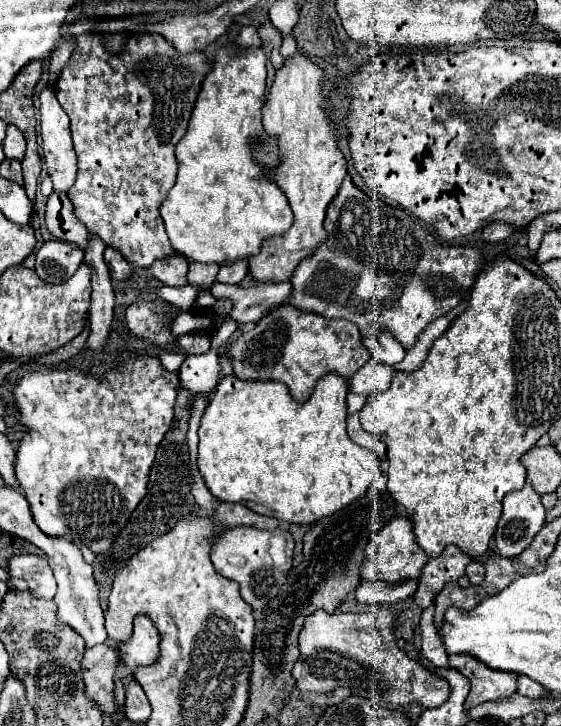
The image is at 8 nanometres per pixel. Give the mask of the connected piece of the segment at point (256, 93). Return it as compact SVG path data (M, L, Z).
M230 42L226 46L222 46L216 56L214 56L214 62L212 62L212 70L206 74L204 82L202 82L202 88L200 88L200 98L196 98L196 106L192 110L192 118L188 122L188 130L184 134L184 138L176 144L176 160L178 160L178 178L176 178L176 184L174 188L170 190L168 198L162 202L160 206L160 216L166 224L166 232L168 232L168 238L172 242L172 248L178 250L180 254L184 254L188 260L192 262L204 262L204 264L224 264L224 262L234 262L234 260L242 260L242 258L250 258L254 254L260 252L262 244L272 238L272 236L280 236L284 234L292 222L294 222L294 216L292 216L292 210L288 206L288 200L286 200L286 194L280 190L280 186L276 182L272 182L268 176L266 176L266 168L276 168L280 164L280 152L278 152L278 146L276 146L276 138L264 134L264 126L262 126L262 108L264 108L264 102L266 102L266 96L264 96L264 88L266 88L266 54L264 54L264 48L262 46L254 46L254 48L240 48L236 46L236 42Z

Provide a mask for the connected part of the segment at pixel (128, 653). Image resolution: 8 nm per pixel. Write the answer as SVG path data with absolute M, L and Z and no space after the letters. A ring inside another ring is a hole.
M138 616L134 620L134 634L132 638L118 648L120 654L120 666L116 672L116 698L122 700L122 680L132 674L136 666L146 666L156 662L158 658L158 634L154 624L146 616Z

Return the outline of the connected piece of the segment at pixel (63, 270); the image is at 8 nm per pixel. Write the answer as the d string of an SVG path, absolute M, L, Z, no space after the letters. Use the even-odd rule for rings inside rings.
M50 240L36 254L36 274L52 284L66 282L82 264L84 252L70 242Z

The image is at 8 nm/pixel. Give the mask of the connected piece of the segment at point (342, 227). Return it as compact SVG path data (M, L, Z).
M350 176L344 178L336 198L328 204L324 230L328 232L326 242L320 244L300 266L294 270L290 282L294 294L288 300L296 308L316 312L324 318L344 318L358 326L362 338L370 338L374 332L388 328L396 340L408 350L416 344L420 332L436 318L448 314L466 298L466 292L474 284L484 258L477 248L452 246L436 238L436 232L424 226L416 216L404 210L404 224L396 222L394 208L372 208L372 198L362 192Z

